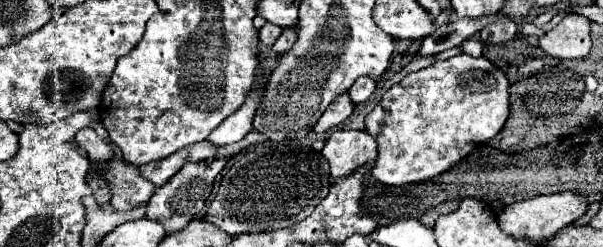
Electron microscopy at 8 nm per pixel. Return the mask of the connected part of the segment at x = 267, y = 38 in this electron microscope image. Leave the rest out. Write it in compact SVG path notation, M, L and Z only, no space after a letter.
M265 24L261 30L259 30L259 40L261 42L265 42L267 46L271 46L277 38L279 38L279 34L283 32L283 28L281 26L275 26L275 24Z

